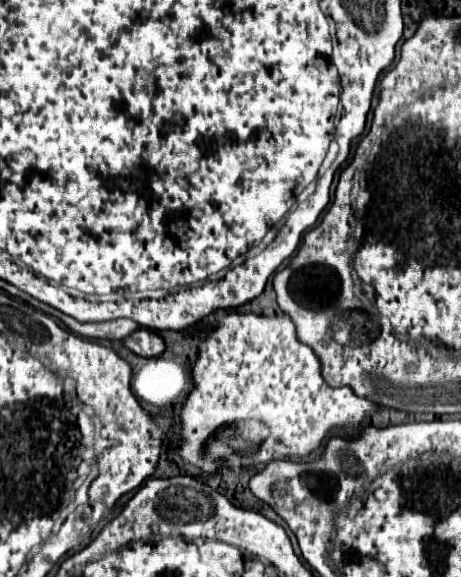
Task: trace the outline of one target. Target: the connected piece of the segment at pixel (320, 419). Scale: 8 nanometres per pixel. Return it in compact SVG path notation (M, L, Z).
M216 313L216 327L198 345L192 379L194 389L186 395L178 413L178 453L186 463L206 473L214 473L216 463L202 455L204 445L222 425L235 426L235 422L252 420L252 433L263 437L258 447L264 443L256 450L258 453L242 457L242 464L250 466L280 459L304 459L320 449L332 433L354 437L368 417L384 409L372 399L356 395L350 387L330 387L322 377L318 355L298 341L296 327L286 313L272 317Z

